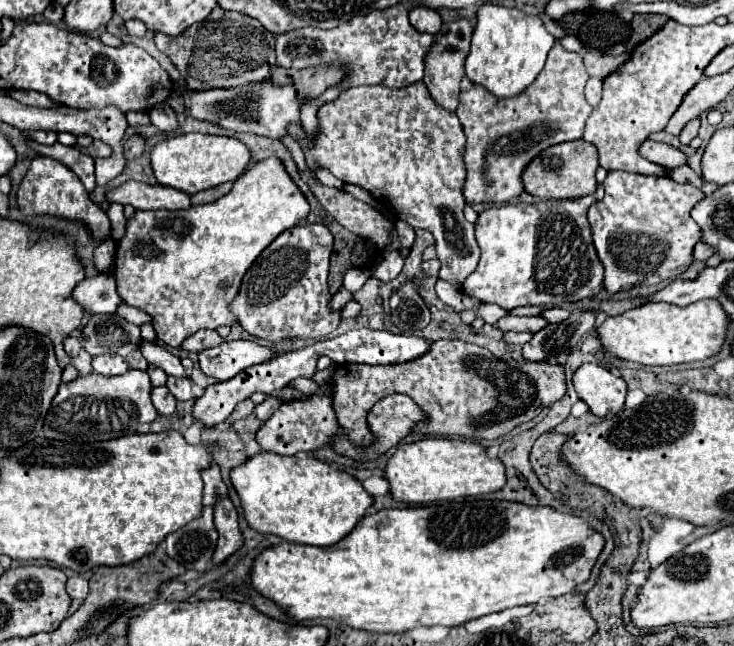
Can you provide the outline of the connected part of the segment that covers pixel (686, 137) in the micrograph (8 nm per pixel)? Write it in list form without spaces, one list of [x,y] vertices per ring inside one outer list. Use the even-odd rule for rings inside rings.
[[[698,119],[690,121],[690,123],[684,127],[682,135],[680,135],[680,143],[682,143],[682,145],[688,145],[688,143],[698,135],[698,127],[700,127],[700,121],[698,121]]]

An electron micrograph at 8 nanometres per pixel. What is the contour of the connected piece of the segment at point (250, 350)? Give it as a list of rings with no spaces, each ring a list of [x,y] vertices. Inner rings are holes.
[[[236,339],[236,341],[224,341],[218,347],[204,349],[198,355],[200,369],[218,379],[218,381],[228,381],[246,367],[266,363],[274,359],[276,353],[272,347],[264,347],[256,341],[250,339]]]

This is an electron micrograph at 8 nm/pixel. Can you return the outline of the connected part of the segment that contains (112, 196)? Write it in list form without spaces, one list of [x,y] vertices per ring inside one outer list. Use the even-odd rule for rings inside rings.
[[[128,181],[112,191],[106,193],[110,203],[126,205],[130,203],[134,209],[188,209],[190,195],[182,191],[174,191],[172,187],[164,185],[148,185],[138,181]]]

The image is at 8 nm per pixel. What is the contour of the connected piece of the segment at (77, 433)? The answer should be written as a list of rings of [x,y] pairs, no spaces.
[[[130,369],[114,377],[96,373],[80,375],[74,381],[60,385],[46,415],[44,433],[48,439],[60,441],[108,441],[136,433],[142,423],[152,423],[158,415],[150,391],[150,377],[140,369]]]

